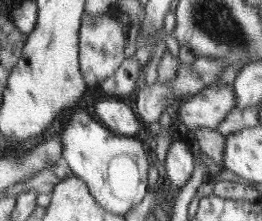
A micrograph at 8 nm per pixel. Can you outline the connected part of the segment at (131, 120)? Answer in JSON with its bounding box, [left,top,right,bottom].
[95,98,142,137]

